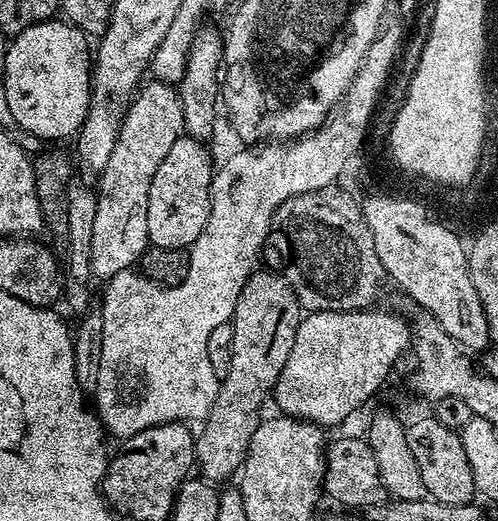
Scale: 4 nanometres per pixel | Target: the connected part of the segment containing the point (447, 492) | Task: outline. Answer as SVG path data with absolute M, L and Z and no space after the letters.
M435 417L420 419L417 423L408 423L406 427L406 445L418 461L418 473L422 473L422 485L426 485L428 495L446 505L462 505L473 502L478 492L474 485L474 473L470 473L470 460L462 449L460 432L446 429Z

